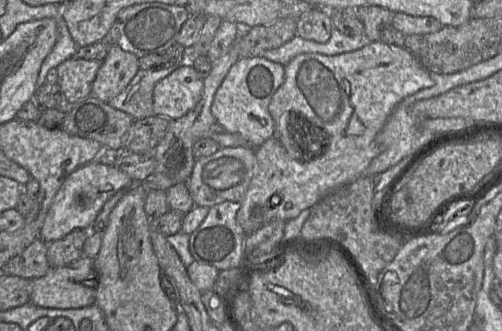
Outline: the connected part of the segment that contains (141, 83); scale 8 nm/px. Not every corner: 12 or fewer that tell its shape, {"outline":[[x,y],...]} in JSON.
{"outline":[[180,64],[139,69],[109,101],[134,120],[154,115],[155,85]]}

